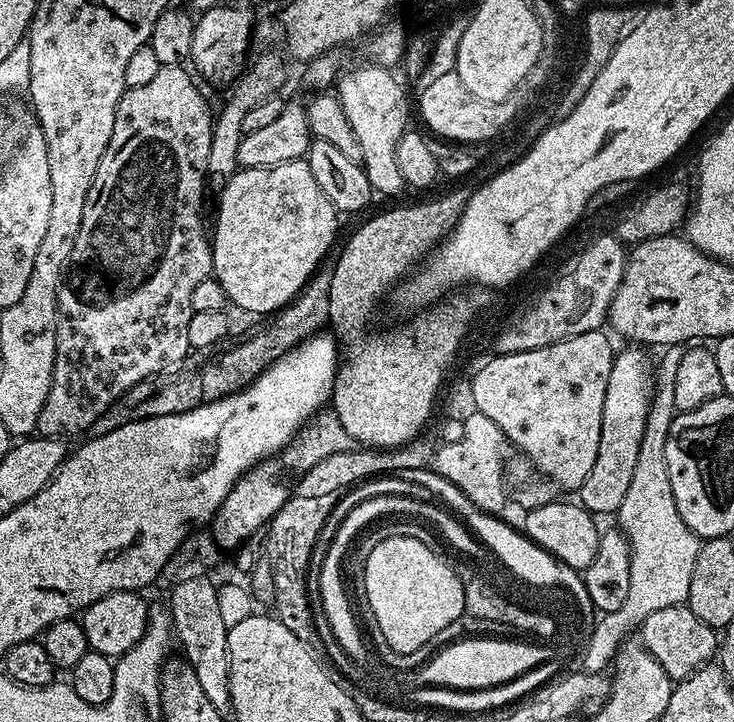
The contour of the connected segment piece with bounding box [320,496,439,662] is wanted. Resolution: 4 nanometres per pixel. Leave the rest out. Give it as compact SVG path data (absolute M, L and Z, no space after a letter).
M379 496L378 498L370 499L369 502L364 502L361 506L356 506L353 513L351 513L349 517L346 518L346 521L343 522L342 526L339 527L337 537L334 538L331 546L329 546L329 550L320 570L320 594L323 600L323 611L326 614L326 618L328 618L328 624L332 627L332 632L334 632L334 636L336 636L336 640L338 640L341 648L343 648L355 662L361 661L364 648L362 646L362 634L342 578L342 564L346 552L358 532L384 515L418 514L422 516L424 520L429 520L432 514L436 514L439 511L437 505L428 505L418 501L419 499L413 497Z

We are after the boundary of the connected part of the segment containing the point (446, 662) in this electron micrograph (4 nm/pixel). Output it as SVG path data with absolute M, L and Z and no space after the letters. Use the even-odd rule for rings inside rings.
M476 638L462 640L446 648L444 646L431 661L416 670L412 678L417 687L433 685L463 691L481 690L505 684L540 665L538 652L534 652L532 643L527 643L521 638Z

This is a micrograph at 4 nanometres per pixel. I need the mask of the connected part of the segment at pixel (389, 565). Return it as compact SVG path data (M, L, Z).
M388 536L369 550L364 560L364 596L376 619L376 628L388 643L386 648L390 652L412 652L424 648L437 639L436 632L451 626L452 616L465 615L463 579L434 549L427 548L412 536Z

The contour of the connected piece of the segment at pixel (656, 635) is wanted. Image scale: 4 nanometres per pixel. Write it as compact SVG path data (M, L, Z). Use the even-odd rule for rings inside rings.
M676 604L650 614L638 629L639 639L674 682L688 679L700 667L709 663L718 650L717 631L702 623L686 604Z

